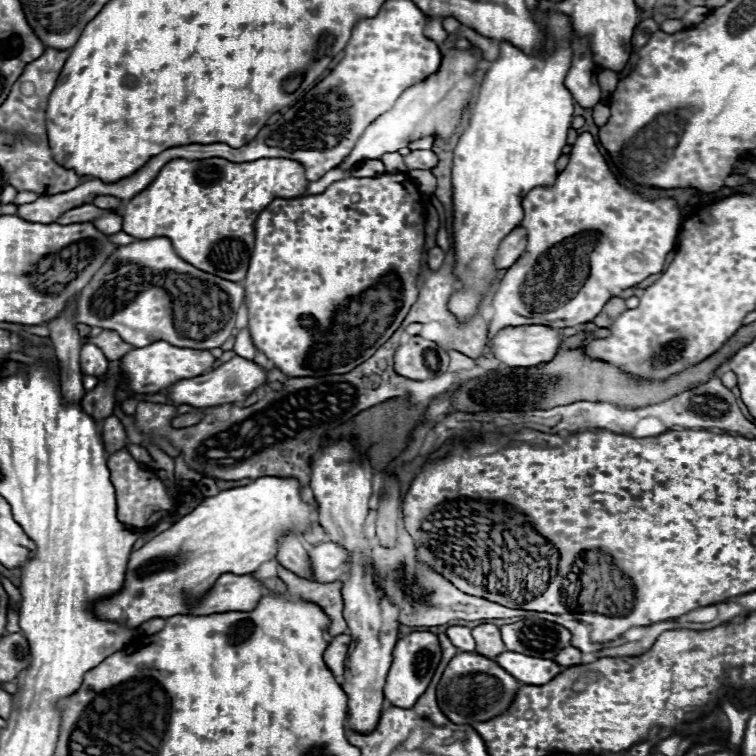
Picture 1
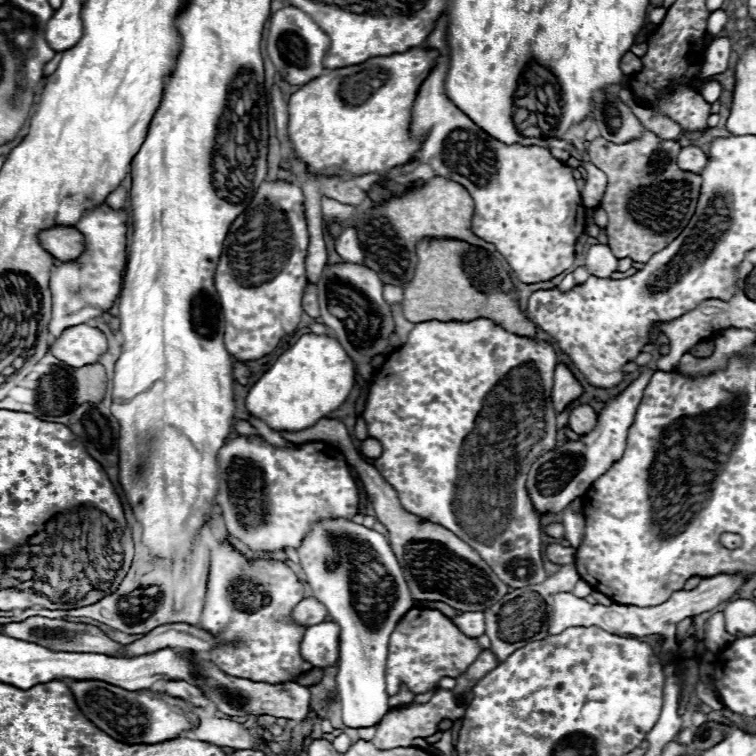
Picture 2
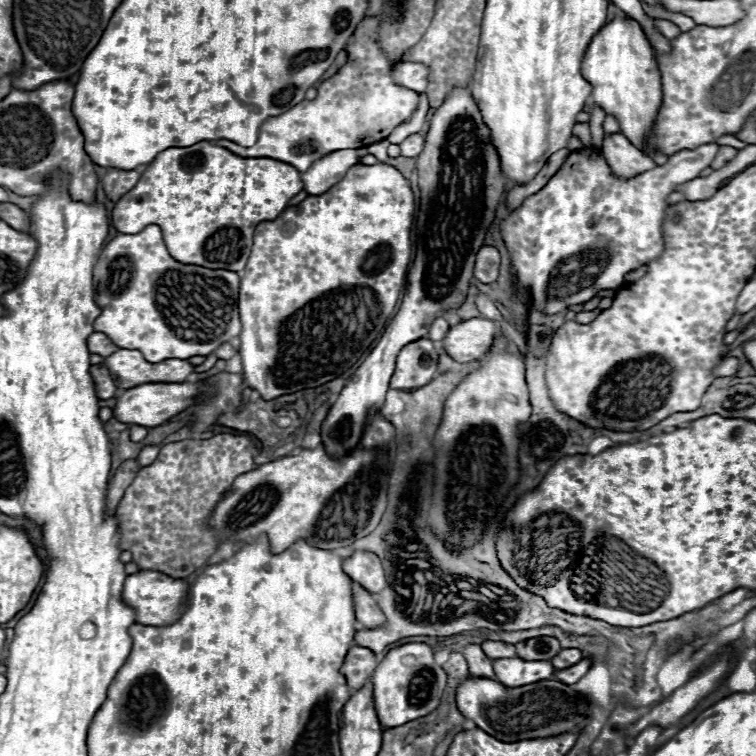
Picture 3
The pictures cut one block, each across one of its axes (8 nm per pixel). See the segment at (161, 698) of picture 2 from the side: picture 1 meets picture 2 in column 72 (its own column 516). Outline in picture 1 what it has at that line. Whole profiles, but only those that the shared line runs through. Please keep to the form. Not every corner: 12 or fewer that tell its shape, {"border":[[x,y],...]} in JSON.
{"border":[[460,652],[440,678],[454,724],[512,706],[520,682],[490,658]]}

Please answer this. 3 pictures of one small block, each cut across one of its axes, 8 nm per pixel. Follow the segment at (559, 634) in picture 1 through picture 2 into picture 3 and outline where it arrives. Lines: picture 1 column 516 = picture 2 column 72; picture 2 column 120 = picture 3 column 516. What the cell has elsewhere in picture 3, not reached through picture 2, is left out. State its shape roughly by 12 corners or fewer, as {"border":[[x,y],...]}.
{"border":[[538,636],[516,644],[524,660],[552,660],[558,640]]}

